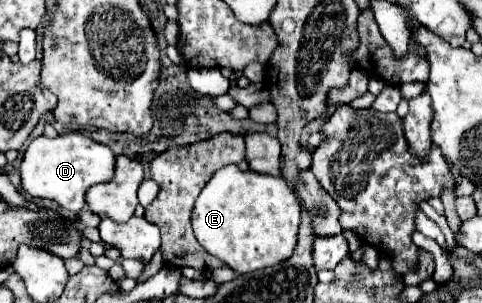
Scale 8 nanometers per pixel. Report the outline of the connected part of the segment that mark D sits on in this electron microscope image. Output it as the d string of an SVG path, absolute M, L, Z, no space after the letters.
M64 133L54 139L48 137L38 137L32 139L24 159L20 163L20 193L26 199L48 199L58 203L62 209L68 211L80 211L84 209L84 193L88 187L96 183L104 183L112 179L114 173L114 163L116 155L106 147L82 133Z

